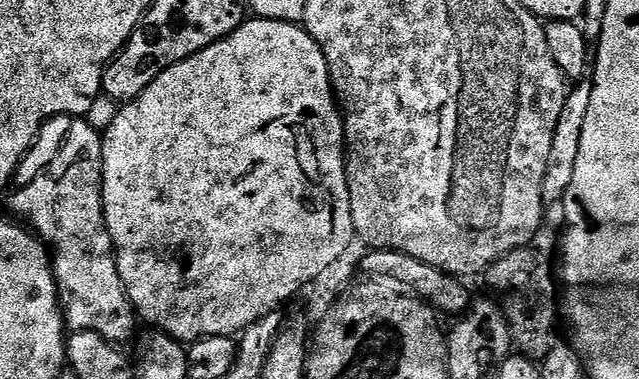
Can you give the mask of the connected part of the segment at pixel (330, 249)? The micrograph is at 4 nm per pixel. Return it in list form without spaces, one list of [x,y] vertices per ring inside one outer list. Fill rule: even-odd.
[[[261,18],[247,19],[235,32],[228,34],[223,40],[217,40],[212,46],[184,58],[184,62],[176,62],[168,66],[157,78],[143,90],[135,100],[123,103],[115,116],[115,121],[104,131],[102,136],[102,205],[104,206],[104,218],[106,229],[114,243],[114,255],[118,257],[118,269],[120,278],[126,287],[126,293],[130,303],[134,305],[134,311],[139,317],[147,320],[147,325],[153,326],[159,332],[166,332],[173,340],[183,342],[195,342],[208,339],[210,336],[237,337],[253,326],[255,322],[270,313],[277,313],[285,300],[297,297],[306,283],[312,282],[320,270],[327,268],[332,262],[343,259],[345,252],[349,250],[350,243],[355,243],[356,233],[352,222],[352,206],[348,194],[348,182],[346,181],[346,158],[344,155],[344,121],[334,95],[334,87],[330,84],[330,71],[328,62],[324,58],[322,48],[306,32],[301,23],[289,24],[283,20],[263,20]]]

